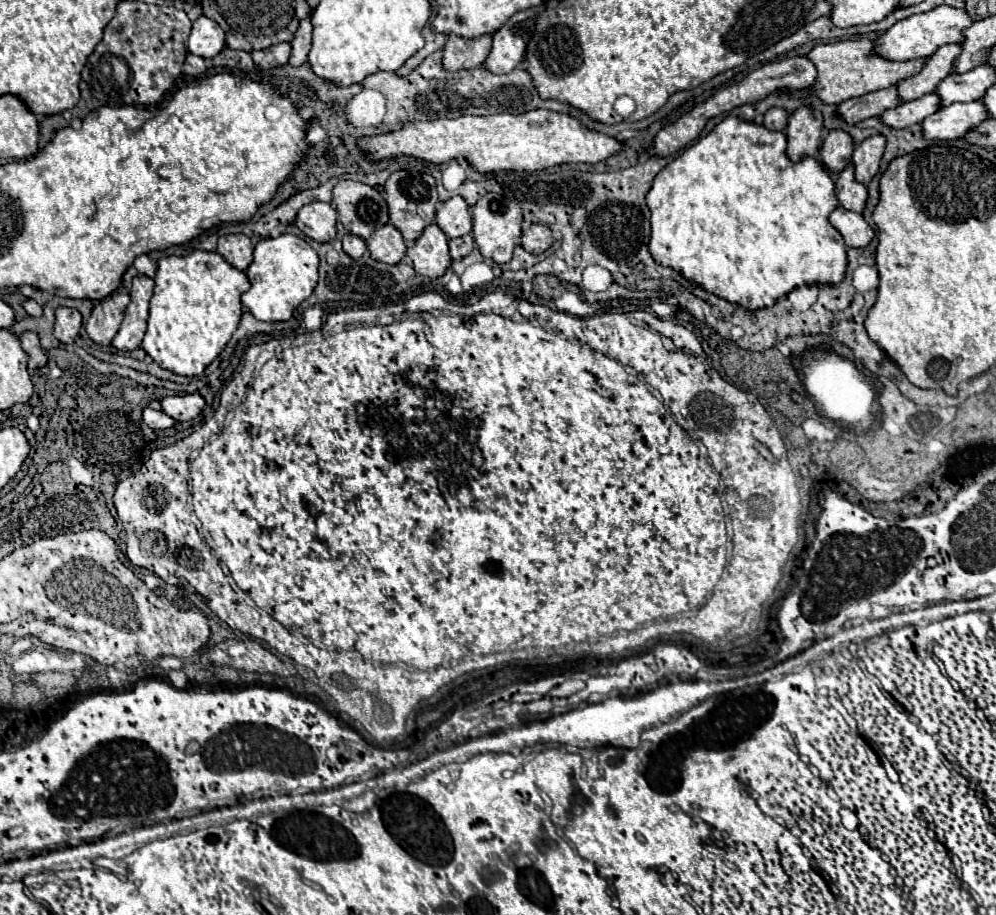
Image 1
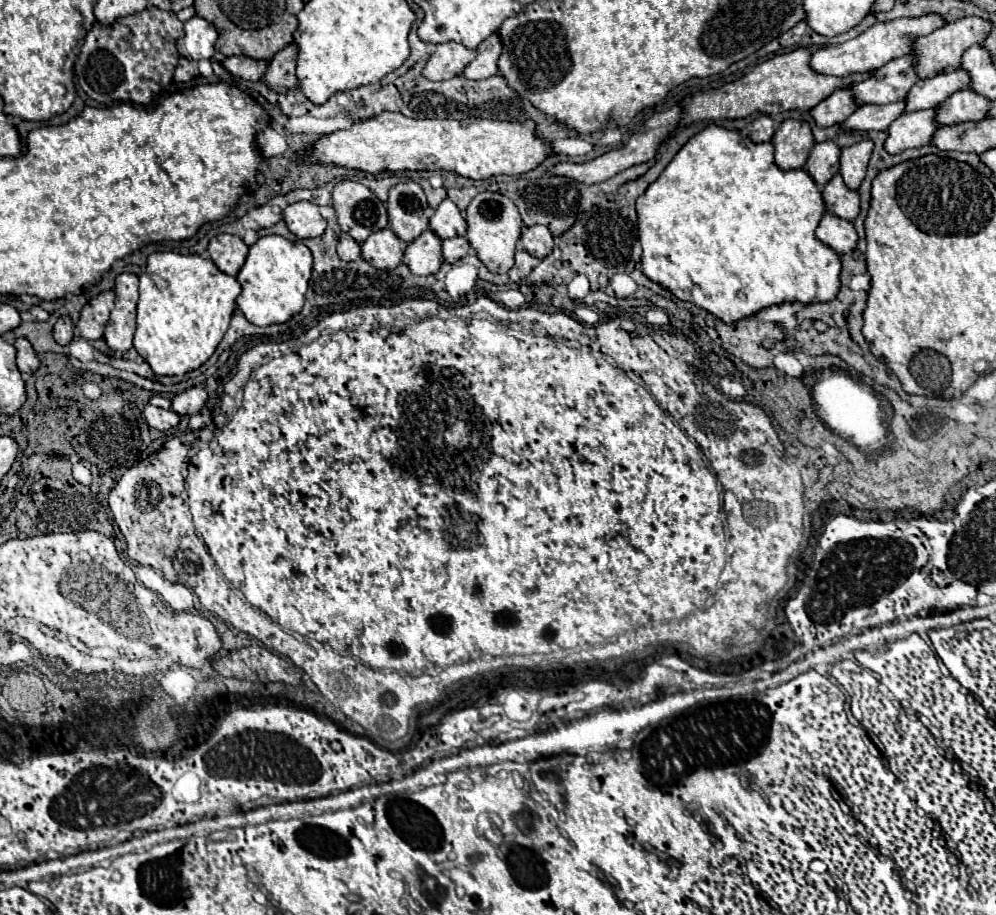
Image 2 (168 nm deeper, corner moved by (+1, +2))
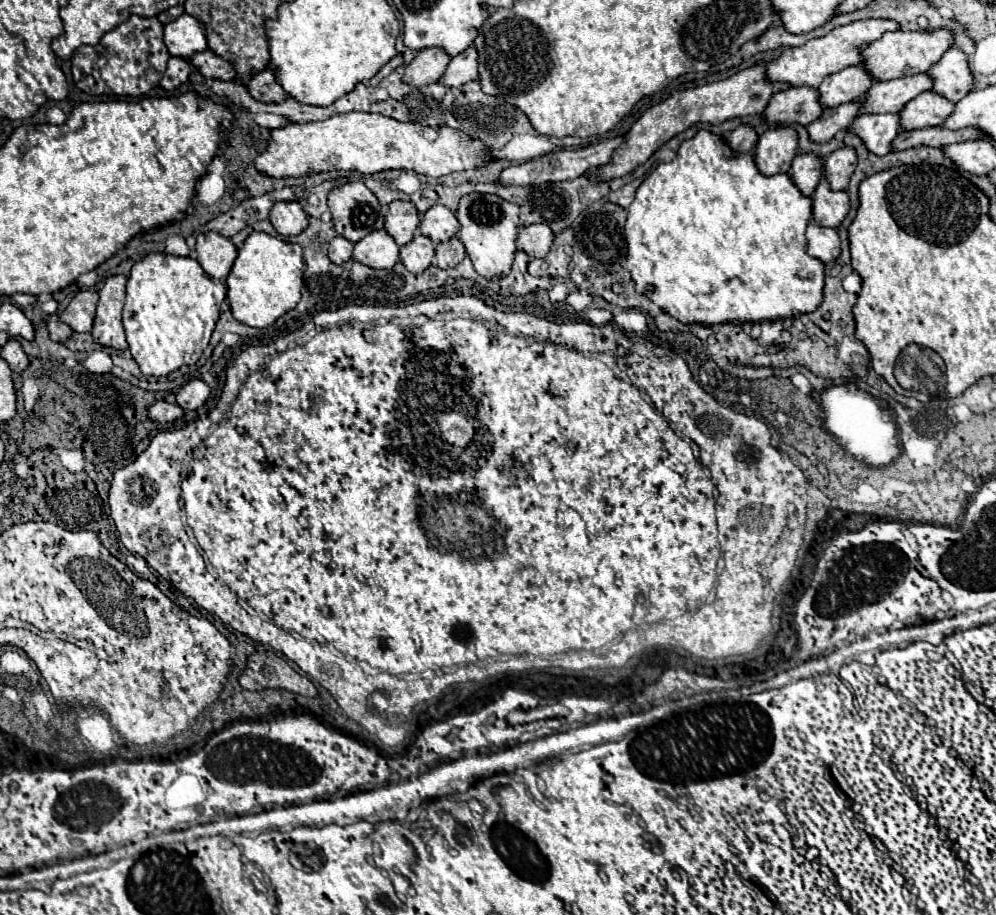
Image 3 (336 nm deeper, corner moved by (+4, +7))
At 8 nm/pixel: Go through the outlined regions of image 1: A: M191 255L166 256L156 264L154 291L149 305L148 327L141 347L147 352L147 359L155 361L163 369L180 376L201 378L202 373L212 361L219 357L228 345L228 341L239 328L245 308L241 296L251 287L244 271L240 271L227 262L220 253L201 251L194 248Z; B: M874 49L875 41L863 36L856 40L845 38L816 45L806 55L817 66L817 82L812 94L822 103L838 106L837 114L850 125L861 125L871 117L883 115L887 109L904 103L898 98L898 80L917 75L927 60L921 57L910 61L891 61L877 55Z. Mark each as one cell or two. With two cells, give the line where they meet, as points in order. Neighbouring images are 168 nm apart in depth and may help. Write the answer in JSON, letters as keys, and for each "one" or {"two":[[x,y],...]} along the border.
{"A":"one","B":{"two":[[895,86],[891,85],[859,96],[846,98],[838,106]]}}

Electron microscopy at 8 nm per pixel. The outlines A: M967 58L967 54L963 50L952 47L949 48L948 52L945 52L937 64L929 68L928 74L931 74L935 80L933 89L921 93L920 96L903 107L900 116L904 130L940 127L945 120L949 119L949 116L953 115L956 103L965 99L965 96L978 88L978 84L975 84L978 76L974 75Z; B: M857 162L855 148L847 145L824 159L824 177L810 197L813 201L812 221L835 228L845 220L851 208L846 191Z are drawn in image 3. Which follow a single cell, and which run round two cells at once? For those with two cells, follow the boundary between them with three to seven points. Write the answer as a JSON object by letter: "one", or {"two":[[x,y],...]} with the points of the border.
{"A":{"two":[[932,91],[944,95],[955,103]]},"B":{"two":[[825,177],[834,190],[846,190]]}}

